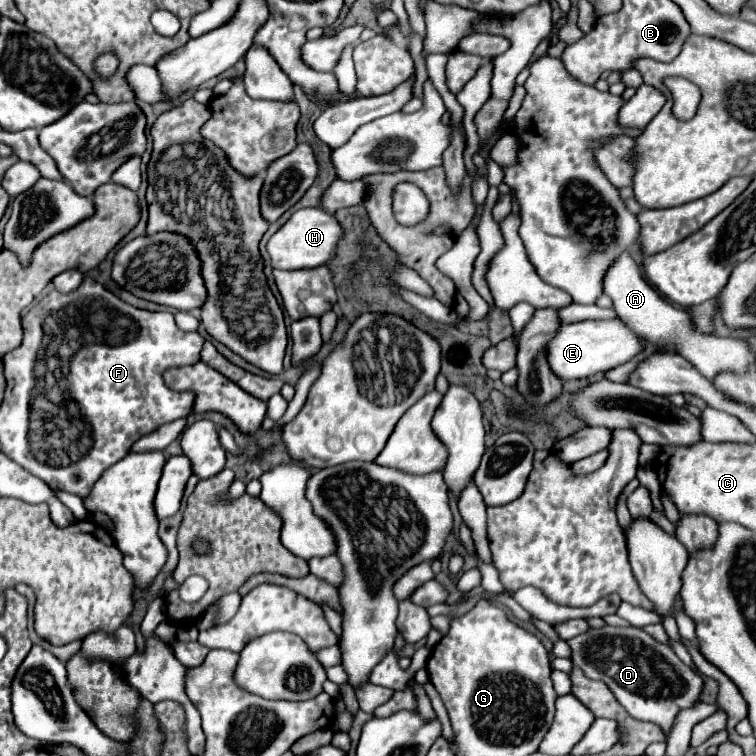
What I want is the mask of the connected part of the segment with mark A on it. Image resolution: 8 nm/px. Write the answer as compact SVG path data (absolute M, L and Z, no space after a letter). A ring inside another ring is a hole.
M628 252L620 254L620 258L610 266L606 280L604 280L604 292L614 300L616 314L646 342L654 342L660 346L666 346L674 350L676 354L684 356L690 364L694 364L708 380L714 380L714 376L722 370L732 372L746 372L754 364L752 352L748 352L748 346L734 338L718 338L718 336L700 336L696 328L692 328L692 322L688 320L686 312L670 304L666 298L662 298L656 288L646 280L642 268L630 258Z

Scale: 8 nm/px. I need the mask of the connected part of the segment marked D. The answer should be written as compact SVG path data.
M590 628L570 638L568 646L572 648L570 660L574 666L588 678L602 680L630 716L660 726L666 736L672 730L676 714L700 700L704 688L702 676L686 666L668 644L660 644L640 628Z

